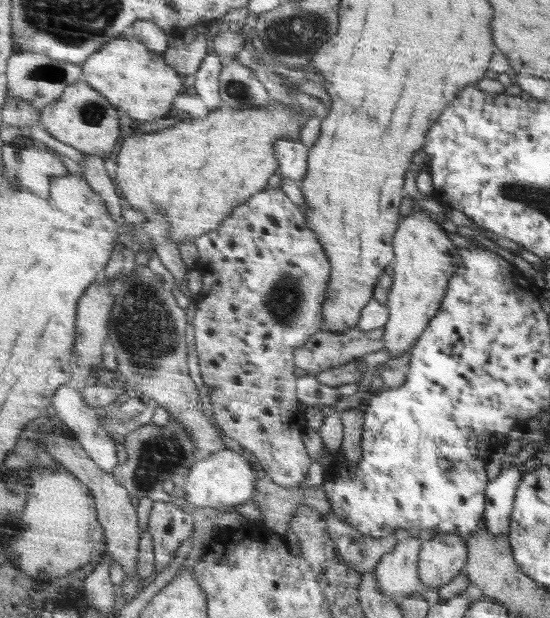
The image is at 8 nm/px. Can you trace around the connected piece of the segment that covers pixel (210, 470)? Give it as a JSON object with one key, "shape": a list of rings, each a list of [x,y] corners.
{"shape":[[[231,448],[205,455],[205,458],[193,465],[185,478],[185,499],[192,508],[213,507],[218,509],[237,506],[251,499],[256,489],[253,466],[240,453]]]}

